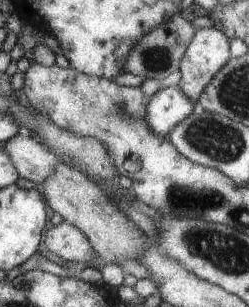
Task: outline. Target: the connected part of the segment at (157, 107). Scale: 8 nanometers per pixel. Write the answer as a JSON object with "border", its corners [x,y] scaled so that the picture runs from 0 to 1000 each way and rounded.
{"border":[[[711,280],[643,287],[586,342],[594,410],[671,450],[675,433],[783,355],[783,332]]]}

